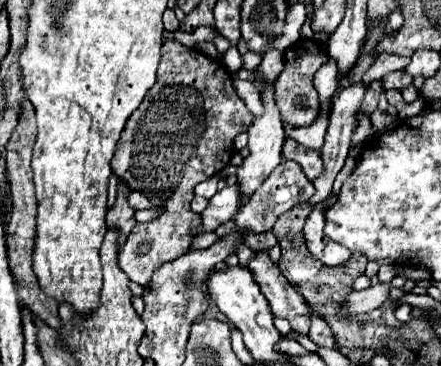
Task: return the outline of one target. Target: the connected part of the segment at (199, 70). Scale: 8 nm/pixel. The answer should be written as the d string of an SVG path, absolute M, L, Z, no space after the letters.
M175 39L163 43L157 81L127 119L111 161L113 173L117 179L125 179L129 189L135 183L137 191L163 203L163 213L157 219L133 227L119 253L119 267L131 281L145 287L159 265L189 251L191 231L201 225L201 217L189 207L193 189L229 165L233 139L247 131L251 123L253 115L237 97L233 79L223 63Z

